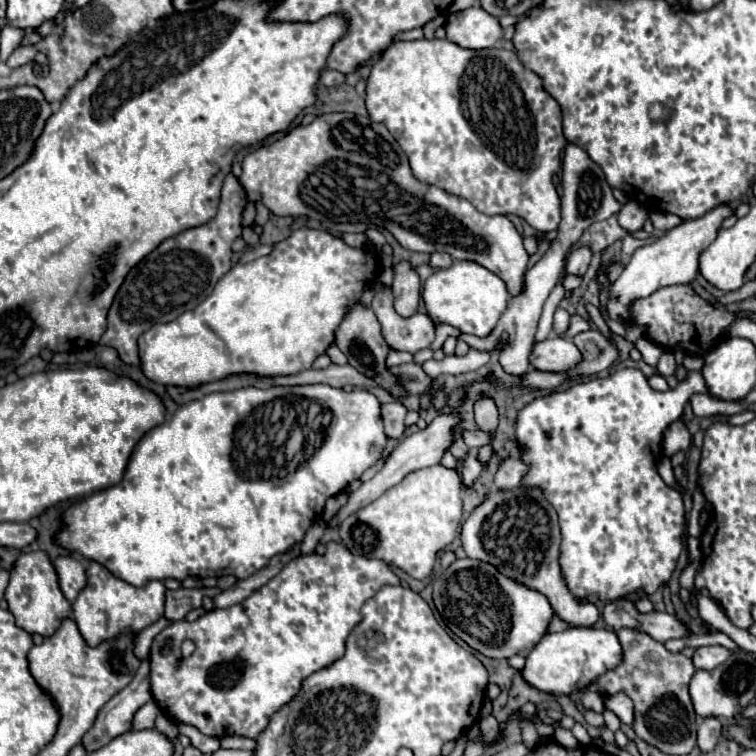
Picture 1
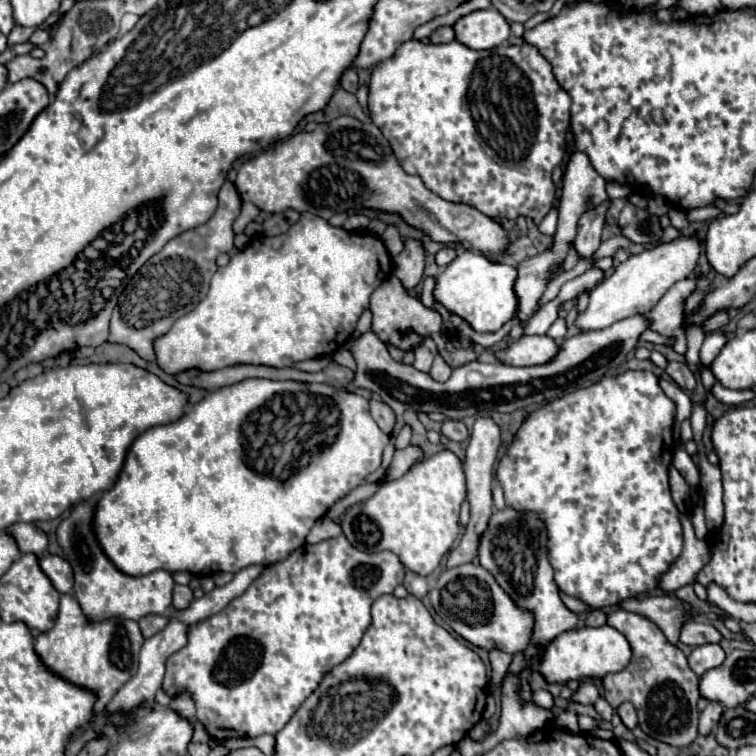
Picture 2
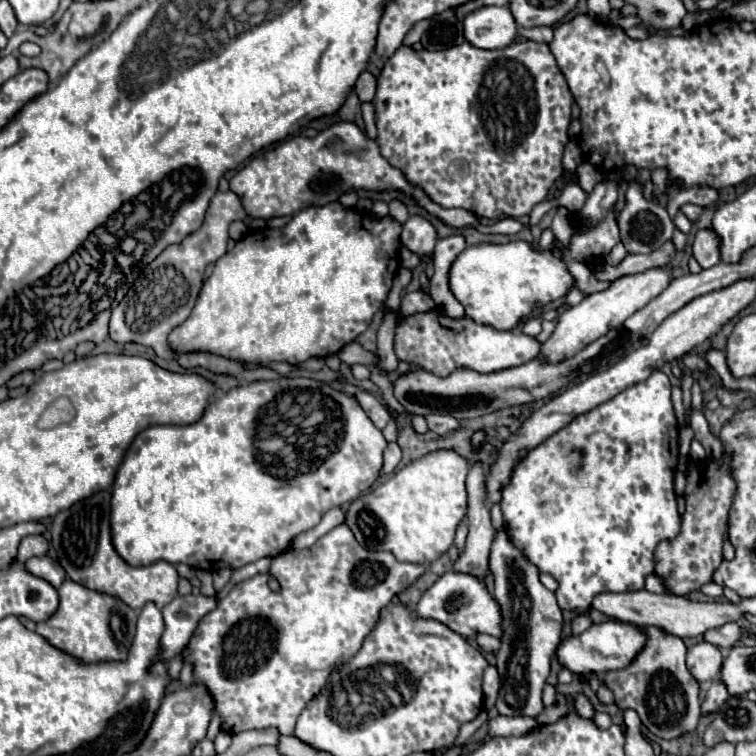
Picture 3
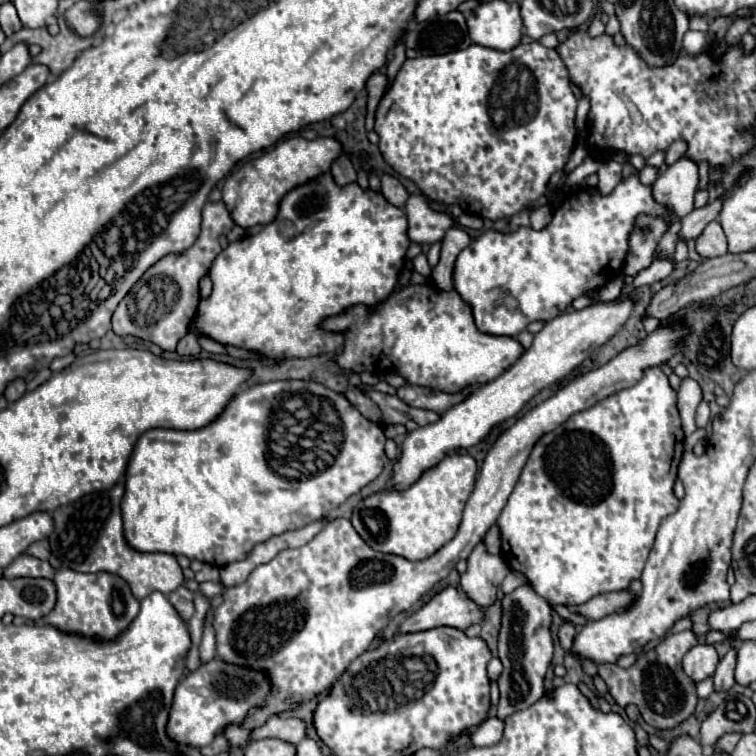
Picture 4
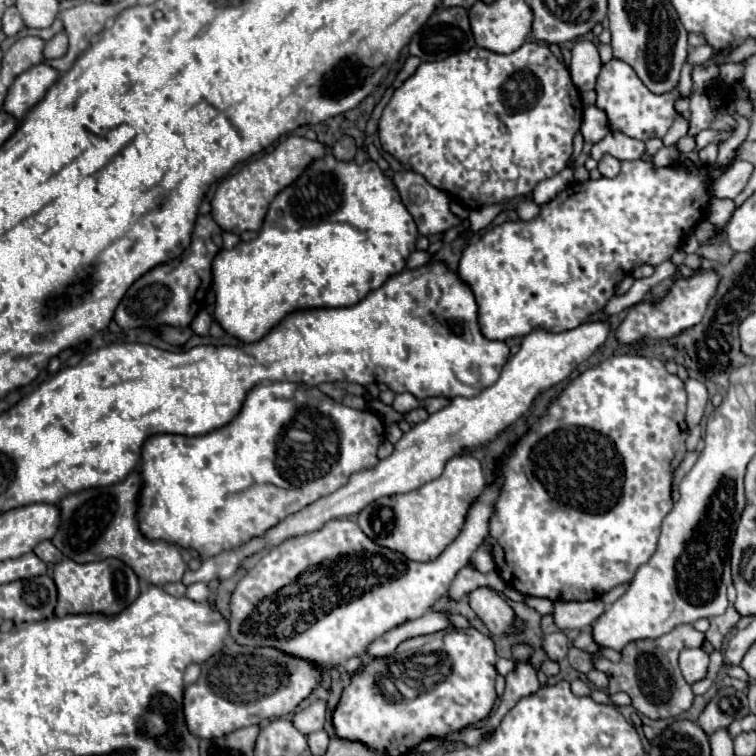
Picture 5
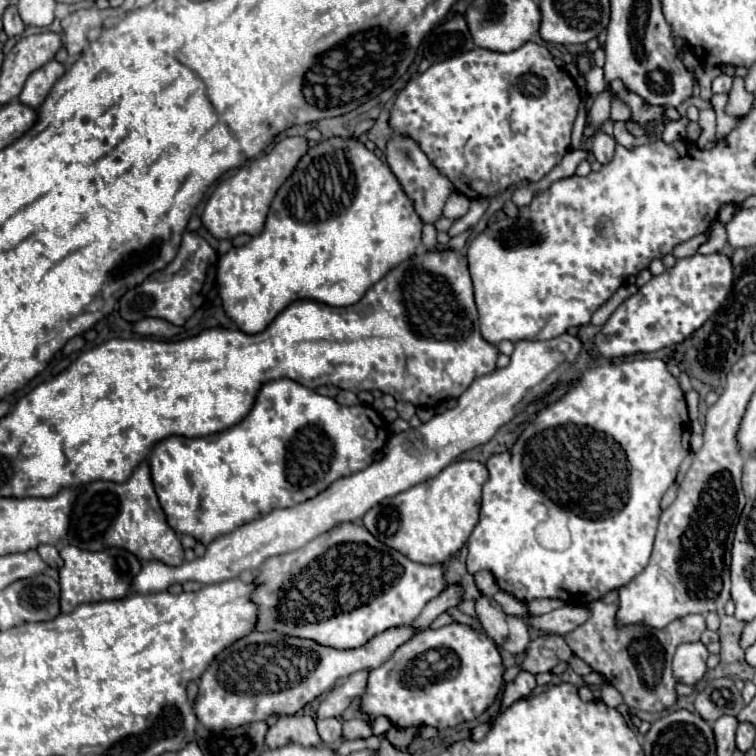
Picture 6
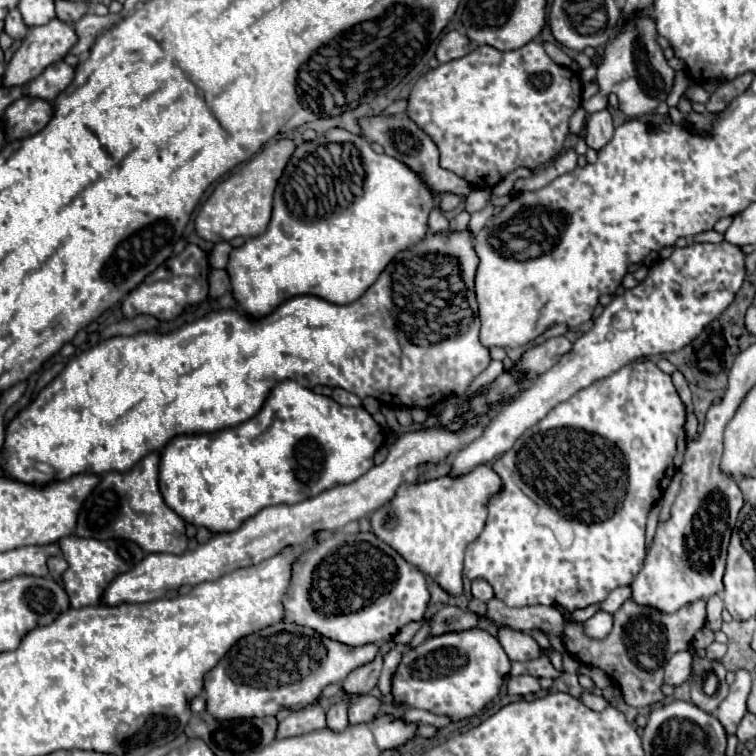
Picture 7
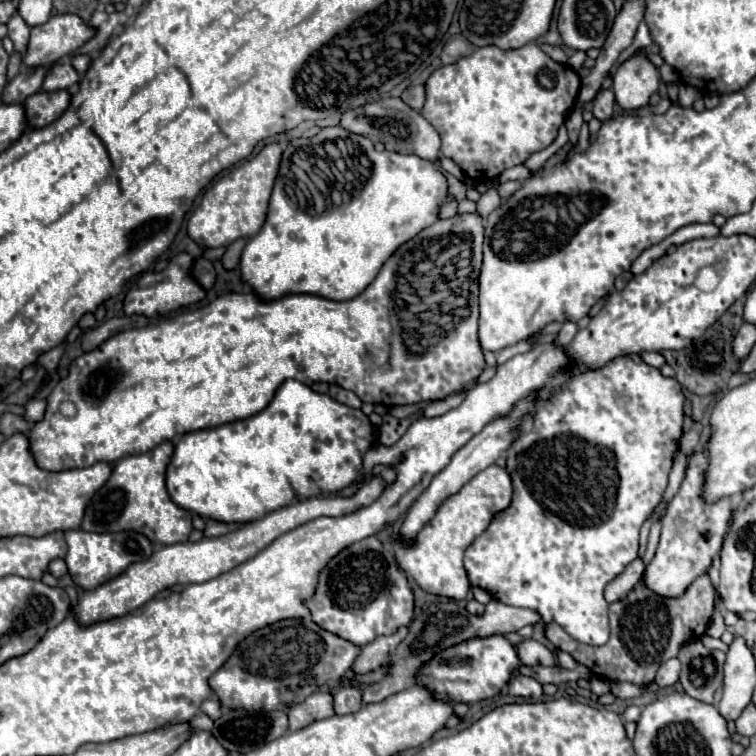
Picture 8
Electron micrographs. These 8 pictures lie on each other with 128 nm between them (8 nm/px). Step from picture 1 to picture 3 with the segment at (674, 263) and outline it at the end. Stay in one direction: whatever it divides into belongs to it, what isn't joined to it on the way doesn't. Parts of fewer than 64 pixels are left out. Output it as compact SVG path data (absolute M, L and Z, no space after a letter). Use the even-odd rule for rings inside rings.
M656 266L646 272L626 274L618 280L614 280L606 290L586 296L578 306L570 306L568 310L564 310L564 314L556 322L554 334L542 344L542 356L550 362L558 362L558 360L574 356L586 344L598 340L598 336L604 336L608 328L622 324L622 320L626 320L636 310L644 308L650 300L660 296L668 288L670 280L672 280L672 268L670 266Z

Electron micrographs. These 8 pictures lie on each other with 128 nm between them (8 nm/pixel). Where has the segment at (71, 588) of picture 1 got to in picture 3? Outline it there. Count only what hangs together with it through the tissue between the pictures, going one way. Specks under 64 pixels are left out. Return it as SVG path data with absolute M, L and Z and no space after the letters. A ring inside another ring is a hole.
M40 556L40 558L30 558L30 560L26 560L26 568L28 568L28 572L32 572L34 576L48 580L54 588L60 588L62 582L66 580L64 568L62 568L56 560L52 560L52 558L48 558L48 556Z

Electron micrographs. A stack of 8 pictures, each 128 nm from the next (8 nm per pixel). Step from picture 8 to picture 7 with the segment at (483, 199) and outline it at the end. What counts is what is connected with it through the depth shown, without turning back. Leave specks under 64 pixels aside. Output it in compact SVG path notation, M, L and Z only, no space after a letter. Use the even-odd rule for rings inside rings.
M492 198L492 202L484 208L484 210L480 210L480 212L474 212L472 214L472 218L470 218L470 224L468 224L468 230L470 230L470 234L472 234L472 238L484 228L484 224L486 224L486 220L492 216L492 212L494 212L494 198Z

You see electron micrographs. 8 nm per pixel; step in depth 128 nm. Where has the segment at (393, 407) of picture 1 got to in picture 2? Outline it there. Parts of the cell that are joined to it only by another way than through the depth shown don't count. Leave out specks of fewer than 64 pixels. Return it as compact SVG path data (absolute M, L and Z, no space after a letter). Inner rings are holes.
M370 400L370 412L372 412L376 424L382 428L382 432L392 434L394 426L396 426L394 410L388 404L384 404L382 400Z

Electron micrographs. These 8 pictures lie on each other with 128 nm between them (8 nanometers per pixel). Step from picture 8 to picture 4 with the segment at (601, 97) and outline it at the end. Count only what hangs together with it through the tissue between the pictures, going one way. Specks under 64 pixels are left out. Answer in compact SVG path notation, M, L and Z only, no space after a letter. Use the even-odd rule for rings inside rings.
M608 160L604 164L600 164L600 170L598 170L598 190L602 196L608 196L612 194L612 190L622 182L622 164L616 162L616 160Z

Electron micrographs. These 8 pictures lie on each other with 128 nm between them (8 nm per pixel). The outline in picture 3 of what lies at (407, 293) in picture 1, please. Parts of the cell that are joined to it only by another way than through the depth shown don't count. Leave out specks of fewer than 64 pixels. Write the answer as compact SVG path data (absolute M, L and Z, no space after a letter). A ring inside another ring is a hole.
M410 216L406 224L402 226L400 242L416 256L428 256L432 254L434 244L436 244L436 230L422 216Z

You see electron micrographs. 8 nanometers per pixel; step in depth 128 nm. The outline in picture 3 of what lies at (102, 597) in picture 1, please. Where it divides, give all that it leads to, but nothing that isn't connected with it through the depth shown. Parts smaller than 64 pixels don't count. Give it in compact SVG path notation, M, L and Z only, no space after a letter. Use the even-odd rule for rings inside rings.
M102 490L86 500L80 500L68 510L58 512L52 520L50 534L58 562L66 570L68 578L94 592L118 598L132 610L140 610L148 602L164 608L176 596L178 574L174 564L156 562L146 568L134 568L116 554L110 538L110 490Z

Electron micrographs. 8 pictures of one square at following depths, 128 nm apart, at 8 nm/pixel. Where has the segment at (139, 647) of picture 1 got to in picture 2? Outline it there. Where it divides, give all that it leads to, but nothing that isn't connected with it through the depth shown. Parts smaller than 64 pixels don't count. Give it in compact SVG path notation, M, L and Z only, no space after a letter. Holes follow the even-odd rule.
M144 616L138 624L140 624L140 628L142 628L142 634L144 634L146 638L150 638L150 636L158 634L160 630L164 630L164 628L168 626L168 622L170 622L168 616Z

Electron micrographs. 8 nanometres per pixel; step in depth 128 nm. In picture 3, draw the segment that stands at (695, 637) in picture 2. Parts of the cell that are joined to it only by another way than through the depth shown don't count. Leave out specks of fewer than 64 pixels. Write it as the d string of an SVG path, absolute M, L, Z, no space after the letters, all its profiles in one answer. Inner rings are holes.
M730 622L730 624L708 630L704 634L704 640L718 646L718 648L732 648L740 640L740 636L744 636L744 634L746 632L742 628L738 628L734 622Z

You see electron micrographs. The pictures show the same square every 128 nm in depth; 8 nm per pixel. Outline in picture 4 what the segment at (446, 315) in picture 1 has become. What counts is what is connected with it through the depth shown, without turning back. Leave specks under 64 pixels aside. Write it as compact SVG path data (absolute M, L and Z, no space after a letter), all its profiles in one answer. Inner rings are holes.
M632 174L628 180L620 182L610 196L602 196L596 188L578 188L568 194L568 200L562 202L562 206L554 212L552 222L544 230L536 232L532 228L520 228L508 234L490 230L474 240L468 248L464 248L458 254L454 266L454 290L466 304L470 304L476 326L482 332L496 336L516 336L530 322L552 320L566 306L570 306L574 298L590 294L594 292L594 288L602 288L606 282L610 282L610 272L618 276L628 252L628 232L632 230L634 216L640 212L662 214L666 216L666 220L672 220L670 212L662 204L654 202L650 186L640 184L638 174ZM496 296L504 296L506 302L496 306Z

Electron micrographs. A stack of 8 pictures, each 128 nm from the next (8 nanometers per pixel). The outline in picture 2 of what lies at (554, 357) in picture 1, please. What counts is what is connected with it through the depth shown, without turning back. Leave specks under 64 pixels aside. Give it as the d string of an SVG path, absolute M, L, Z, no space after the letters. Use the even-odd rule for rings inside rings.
M522 336L498 352L498 358L510 366L536 366L552 362L558 350L560 344L550 336Z

